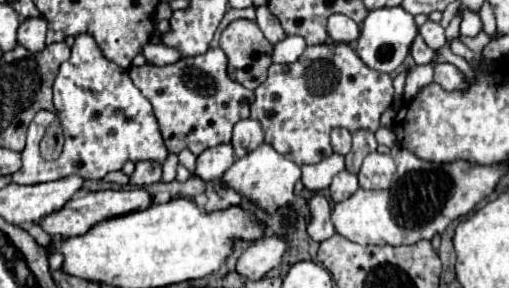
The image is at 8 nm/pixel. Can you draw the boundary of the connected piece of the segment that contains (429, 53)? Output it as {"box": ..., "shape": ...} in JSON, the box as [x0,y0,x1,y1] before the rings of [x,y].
{"box":[410,36,434,64],"shape":[[[418,36],[412,44],[412,50],[410,50],[412,58],[416,64],[430,64],[432,62],[432,56],[434,56],[434,50],[426,46],[426,42],[422,40],[422,36]]]}

